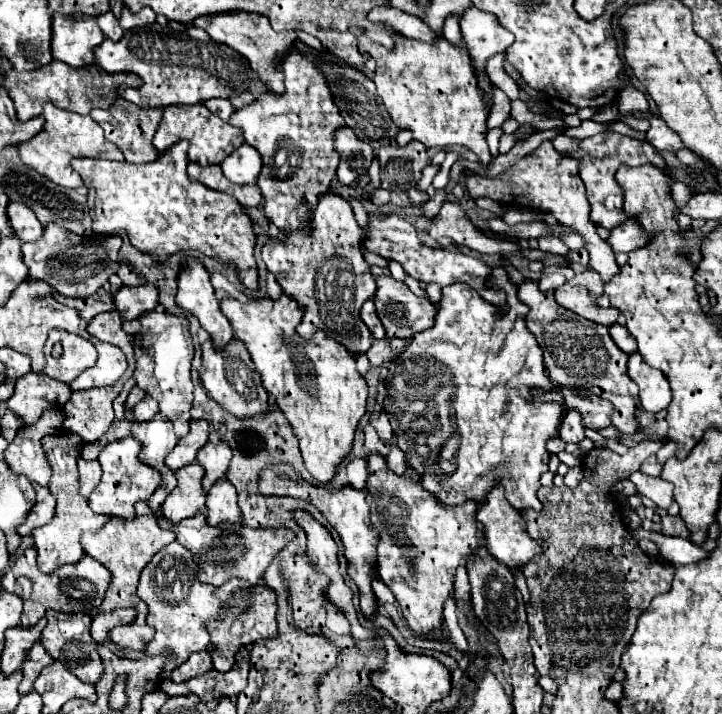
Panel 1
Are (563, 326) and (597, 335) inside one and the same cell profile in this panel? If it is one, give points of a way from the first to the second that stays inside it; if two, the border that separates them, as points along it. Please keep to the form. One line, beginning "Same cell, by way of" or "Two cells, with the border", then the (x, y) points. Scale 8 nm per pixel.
Same cell, by way of (588, 339)

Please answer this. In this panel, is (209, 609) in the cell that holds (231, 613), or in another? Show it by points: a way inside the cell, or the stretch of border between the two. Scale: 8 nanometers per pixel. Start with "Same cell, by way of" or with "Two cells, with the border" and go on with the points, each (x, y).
Two cells, with the border (206, 650), (211, 639), (207, 624), (213, 622), (213, 620), (221, 620), (221, 601), (216, 597), (215, 588)

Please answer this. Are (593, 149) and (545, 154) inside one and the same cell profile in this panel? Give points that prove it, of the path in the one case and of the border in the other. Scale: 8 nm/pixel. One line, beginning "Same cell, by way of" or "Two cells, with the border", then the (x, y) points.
Two cells, with the border (552, 141), (554, 148), (563, 157), (579, 161), (579, 177), (584, 182), (585, 192), (591, 207), (590, 219), (596, 225)

